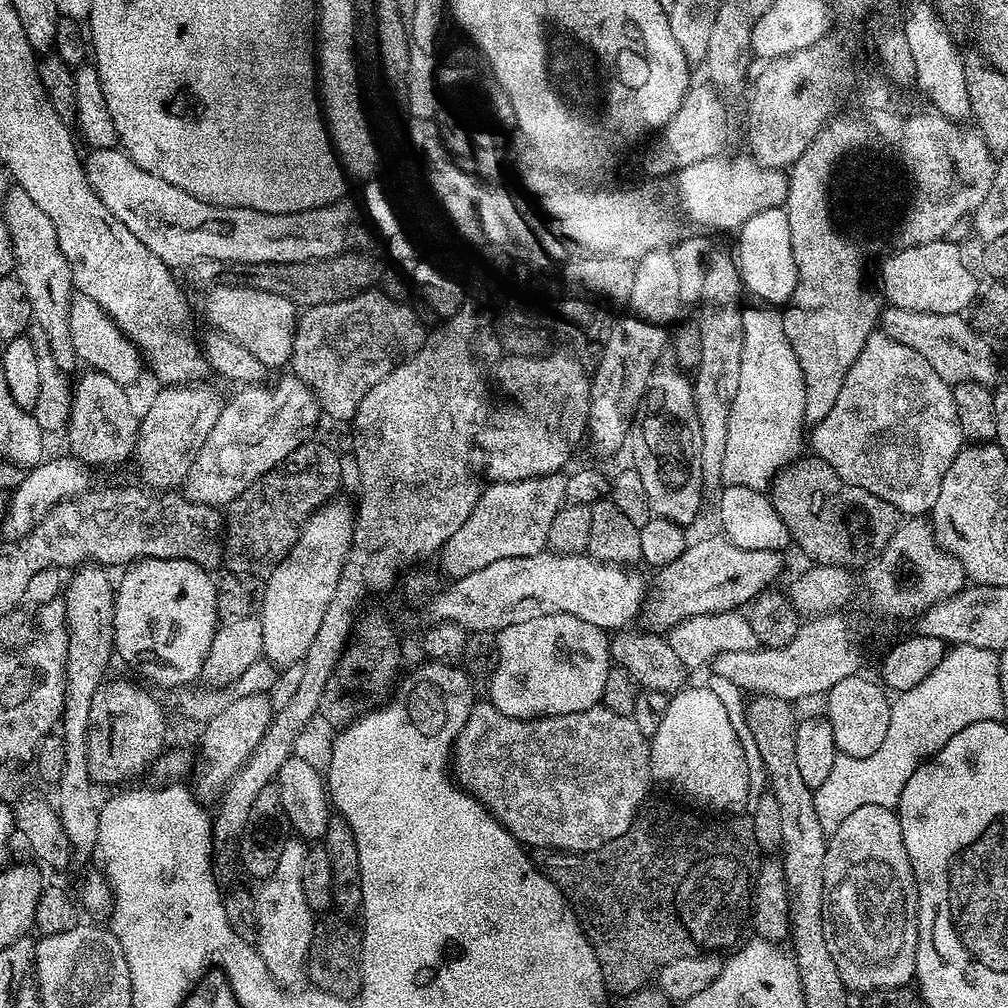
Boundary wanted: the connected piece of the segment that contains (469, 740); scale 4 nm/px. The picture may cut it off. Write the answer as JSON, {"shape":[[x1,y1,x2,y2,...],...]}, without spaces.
{"shape":[[476,702,473,703,470,718,454,745,454,780,464,791,472,793,515,840,519,840,521,844,529,849,544,848,540,850,587,854,596,851,611,840,616,840,622,834,626,834,630,830,633,820,636,819,637,812,649,799,648,787,654,783,652,767,648,761,649,751,649,737,641,732,631,716,619,716,603,706,582,710,578,714,541,716,539,720,519,720,502,714,490,702,484,702,484,704]]}

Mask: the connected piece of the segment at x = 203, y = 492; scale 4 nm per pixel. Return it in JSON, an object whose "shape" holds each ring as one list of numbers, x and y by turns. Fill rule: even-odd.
{"shape":[[286,374,286,376,282,377,277,384,271,384,272,383,269,383,267,386,265,386,263,383,259,383,251,386,241,387,238,390,240,392,236,393,233,397,230,396,225,401,222,413,218,416,218,421,214,422,214,427,212,430,210,430,210,435,207,436,206,442,202,442,202,450,198,450,198,456,194,458,194,466,190,466,188,476,183,482,182,492,183,495,187,496,189,500,193,500,199,504,207,504,209,508,226,508,228,504,234,500,234,498,238,497,239,494,242,494,243,490,248,489,249,486,258,479,258,477,264,476,269,472,270,469,273,469,274,466,280,465,290,453,293,453,294,450,298,448,298,446,309,441,310,437,308,436,315,428,318,422,318,416,321,417,322,414,315,394,307,387,307,385,303,383,303,381,299,379,299,377,293,374]]}

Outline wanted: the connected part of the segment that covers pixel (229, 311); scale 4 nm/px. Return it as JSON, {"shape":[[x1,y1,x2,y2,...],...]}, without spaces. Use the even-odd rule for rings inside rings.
{"shape":[[221,283,208,296,208,320,217,332,230,334,258,362,262,362,269,370,285,367,291,358,291,346,294,344,298,309,290,298,282,298,278,294,263,292,257,288,245,288,243,283]]}

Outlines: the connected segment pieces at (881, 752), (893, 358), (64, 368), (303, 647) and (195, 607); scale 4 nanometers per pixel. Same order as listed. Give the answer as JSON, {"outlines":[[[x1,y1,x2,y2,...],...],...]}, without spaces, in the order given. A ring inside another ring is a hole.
{"outlines":[[[965,644,949,647,938,666,918,686,892,700,890,730,886,742,874,754,866,758,837,755,830,774,826,774,826,782,815,789,814,806,822,826,835,830,858,806,881,804,899,809,902,790,921,762,943,750,946,742,966,726,983,720,1000,720,1004,708,997,653]],[[873,330,870,338,866,338,866,346,862,346,862,354,854,358,846,378,842,382,842,390,838,390,838,398,828,415,815,421,816,429,810,432,810,448,820,459,825,460,847,483,865,488,873,497,885,504,892,505,897,513,905,512,908,518,916,518,927,513,928,500,932,500,932,492,936,491,936,476,940,475,940,460,948,460,948,456,957,456,966,441,962,434,962,426,958,426,958,410,954,410,952,388,918,354,910,350,910,346,902,346,902,342,894,342,885,332],[884,460,928,460,928,472,920,472,924,480,920,480,920,488,884,488]],[[19,186,9,187,8,193,2,198,2,204,2,218,10,230,14,246,14,275,22,282,26,298,30,298,30,310,35,327,41,328,37,329,49,343,50,352,54,356,54,366,65,374,72,374,72,371,75,373,78,359,70,340,68,322,74,289,66,254,62,254,62,246,58,246,54,222,46,218,46,213,34,203,34,198,30,198,30,194,26,194,26,190]],[[333,498,308,517,301,528,292,549,282,558,280,565,263,581,264,600,258,613,262,622,263,659,277,669,299,665,322,618,334,590,338,590,338,578,348,560,352,548,352,532,356,529,356,514,353,505,341,498]],[[154,558,153,560,137,560,135,564,127,565,123,569,124,577,118,580,114,591,116,594,116,609,114,610,114,652,120,656,132,668,137,668,148,680,156,684,162,684,163,689,178,688,181,684,190,684,201,679,204,671,204,659,210,650,210,642,214,638,218,627,216,615,216,582,205,569,200,568,189,560,167,560,166,558]]]}

